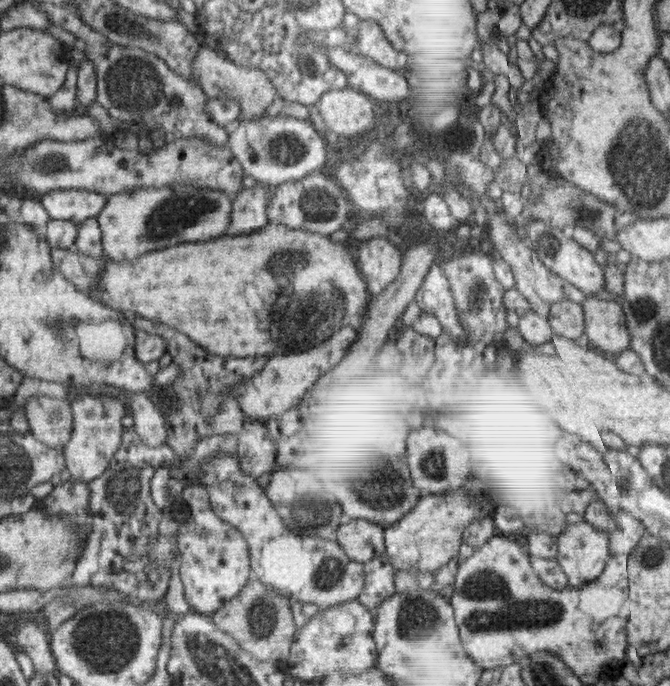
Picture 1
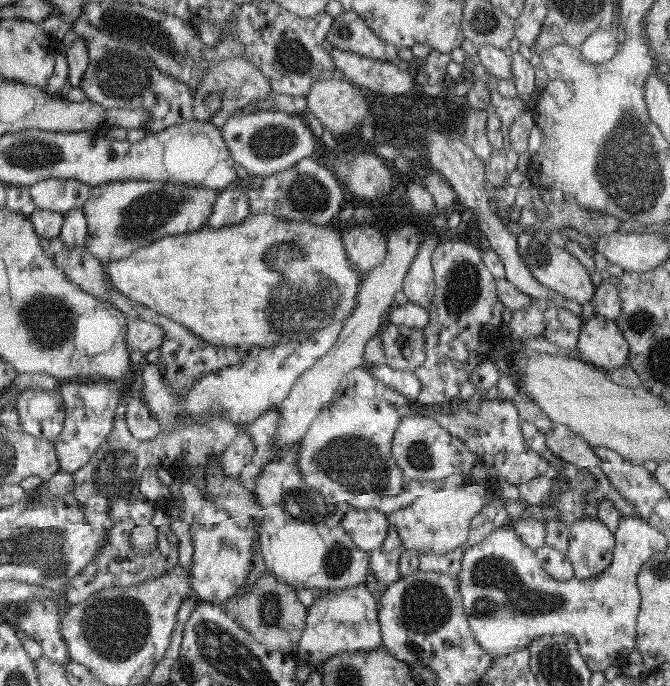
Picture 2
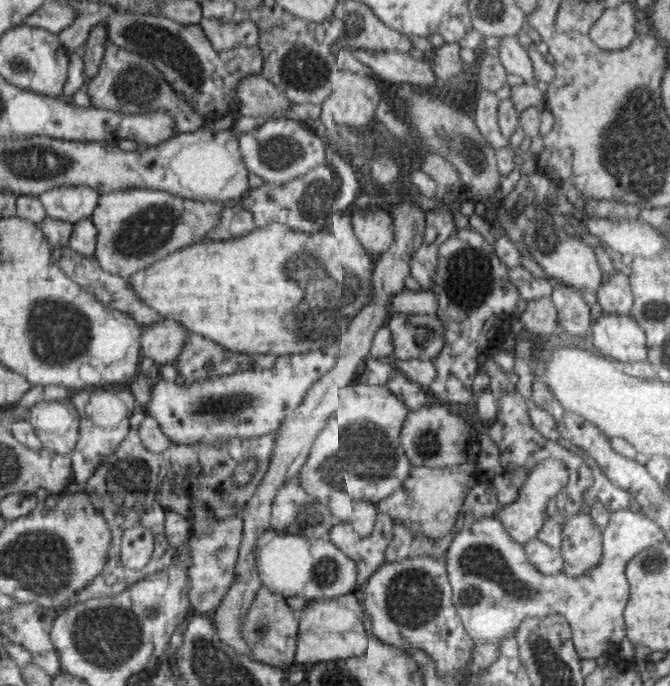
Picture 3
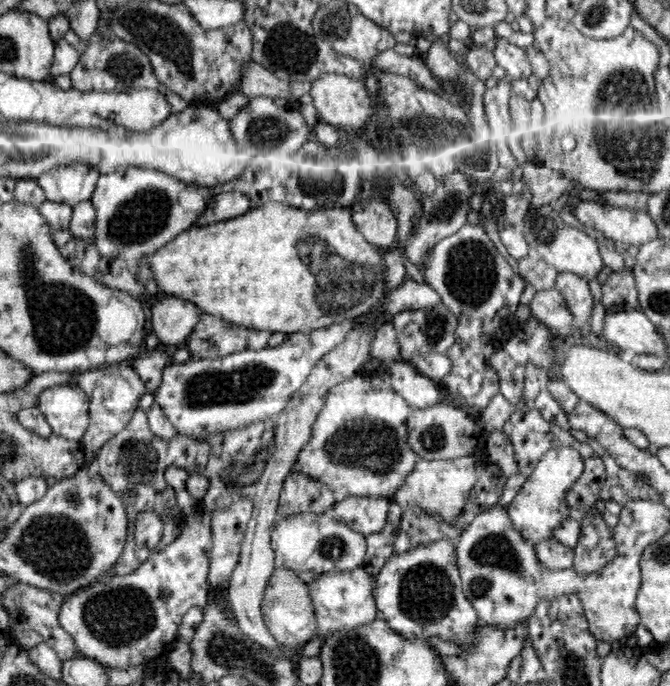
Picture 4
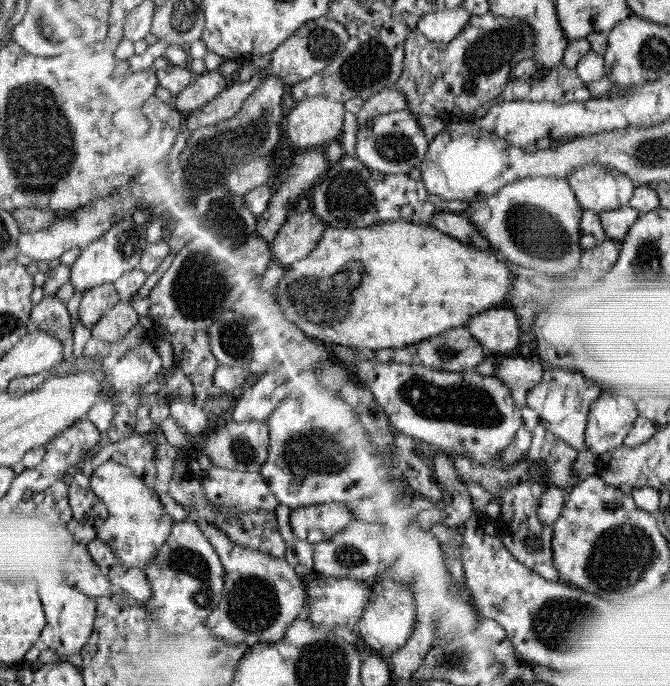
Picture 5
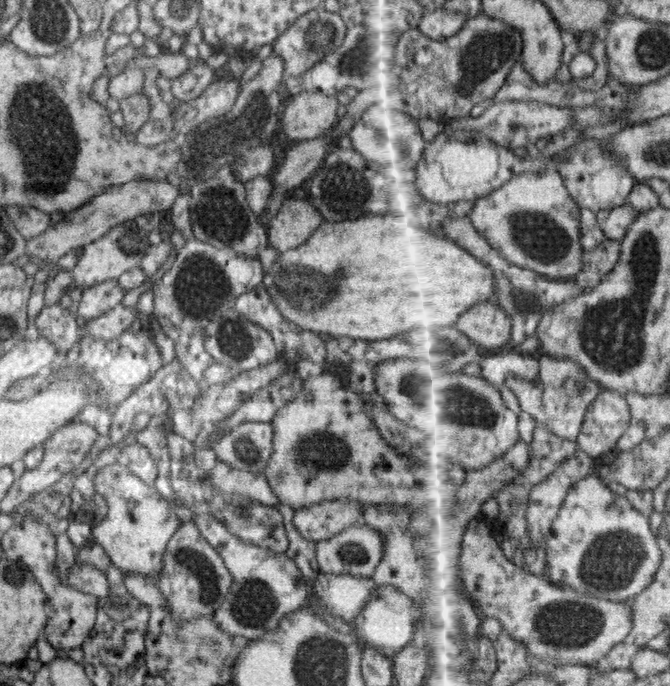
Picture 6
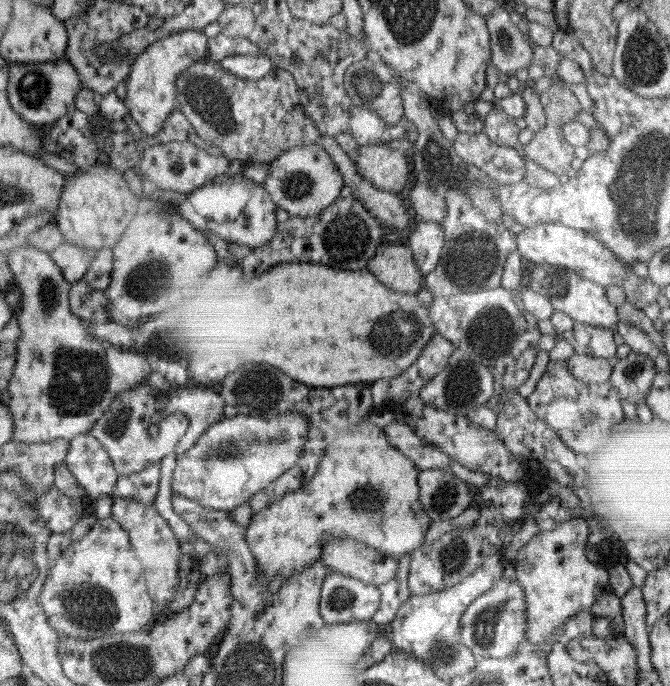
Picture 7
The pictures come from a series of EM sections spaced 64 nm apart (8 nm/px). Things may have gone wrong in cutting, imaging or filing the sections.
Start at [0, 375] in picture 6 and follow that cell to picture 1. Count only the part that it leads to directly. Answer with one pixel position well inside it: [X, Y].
[605, 325]

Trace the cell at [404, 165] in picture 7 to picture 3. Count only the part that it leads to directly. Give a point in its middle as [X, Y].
[351, 100]

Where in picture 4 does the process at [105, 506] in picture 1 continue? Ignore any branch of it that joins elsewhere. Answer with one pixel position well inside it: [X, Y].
[135, 459]

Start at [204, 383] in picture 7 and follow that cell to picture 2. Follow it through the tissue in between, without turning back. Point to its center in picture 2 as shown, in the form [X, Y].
[143, 336]

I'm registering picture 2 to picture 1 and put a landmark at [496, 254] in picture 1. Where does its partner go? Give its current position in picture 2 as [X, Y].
[484, 245]

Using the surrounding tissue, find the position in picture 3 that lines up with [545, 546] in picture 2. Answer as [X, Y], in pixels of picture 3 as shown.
[534, 536]

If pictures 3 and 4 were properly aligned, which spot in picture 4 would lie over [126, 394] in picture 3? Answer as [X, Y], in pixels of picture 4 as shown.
[131, 376]

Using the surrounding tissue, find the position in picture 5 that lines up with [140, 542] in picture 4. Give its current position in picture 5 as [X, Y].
[543, 553]

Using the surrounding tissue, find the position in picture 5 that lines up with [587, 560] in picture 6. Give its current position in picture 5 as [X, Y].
[590, 559]

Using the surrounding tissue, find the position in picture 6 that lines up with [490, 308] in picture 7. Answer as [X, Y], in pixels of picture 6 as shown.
[201, 262]

